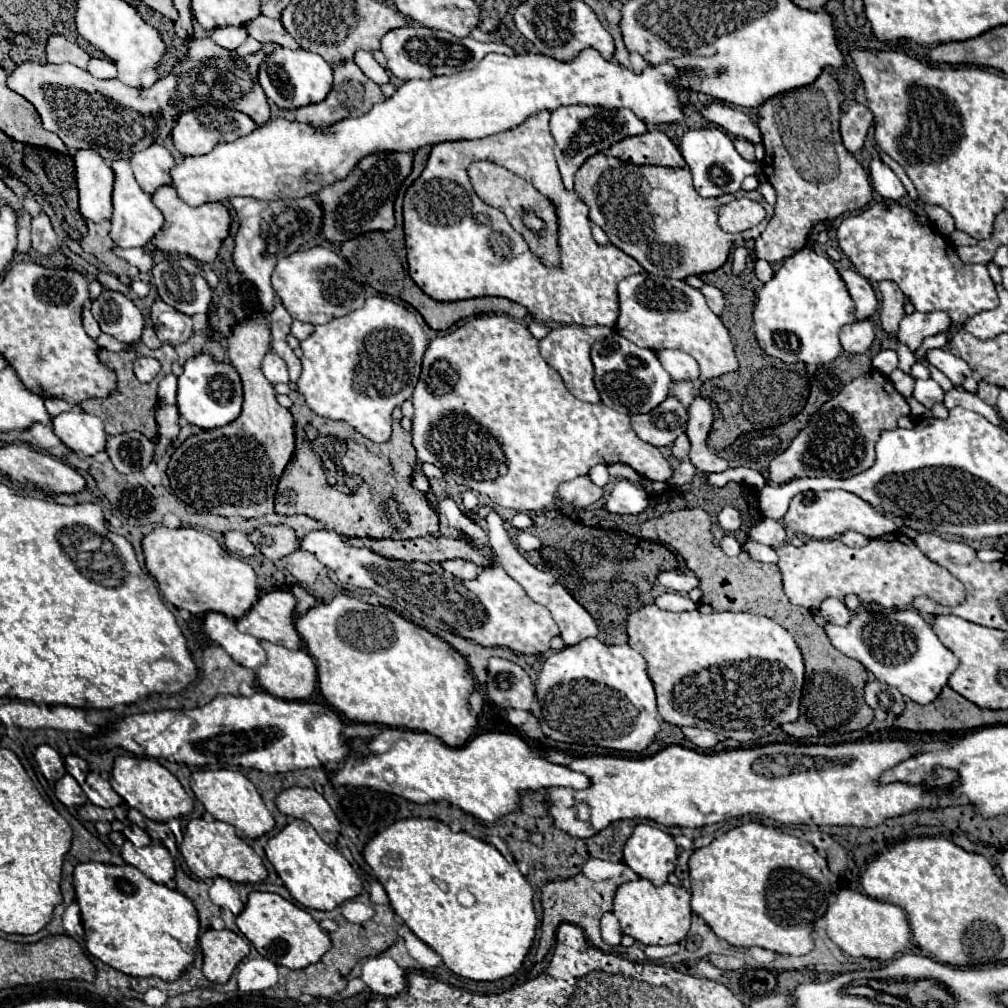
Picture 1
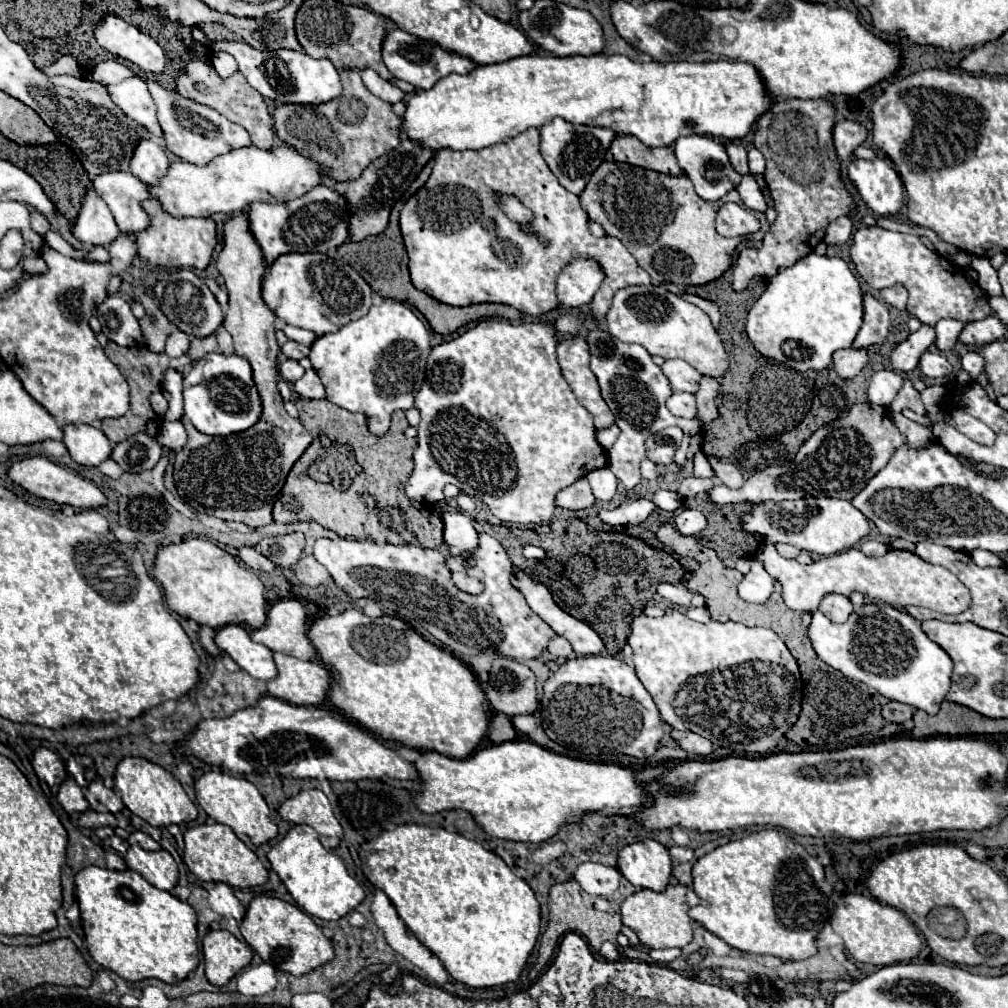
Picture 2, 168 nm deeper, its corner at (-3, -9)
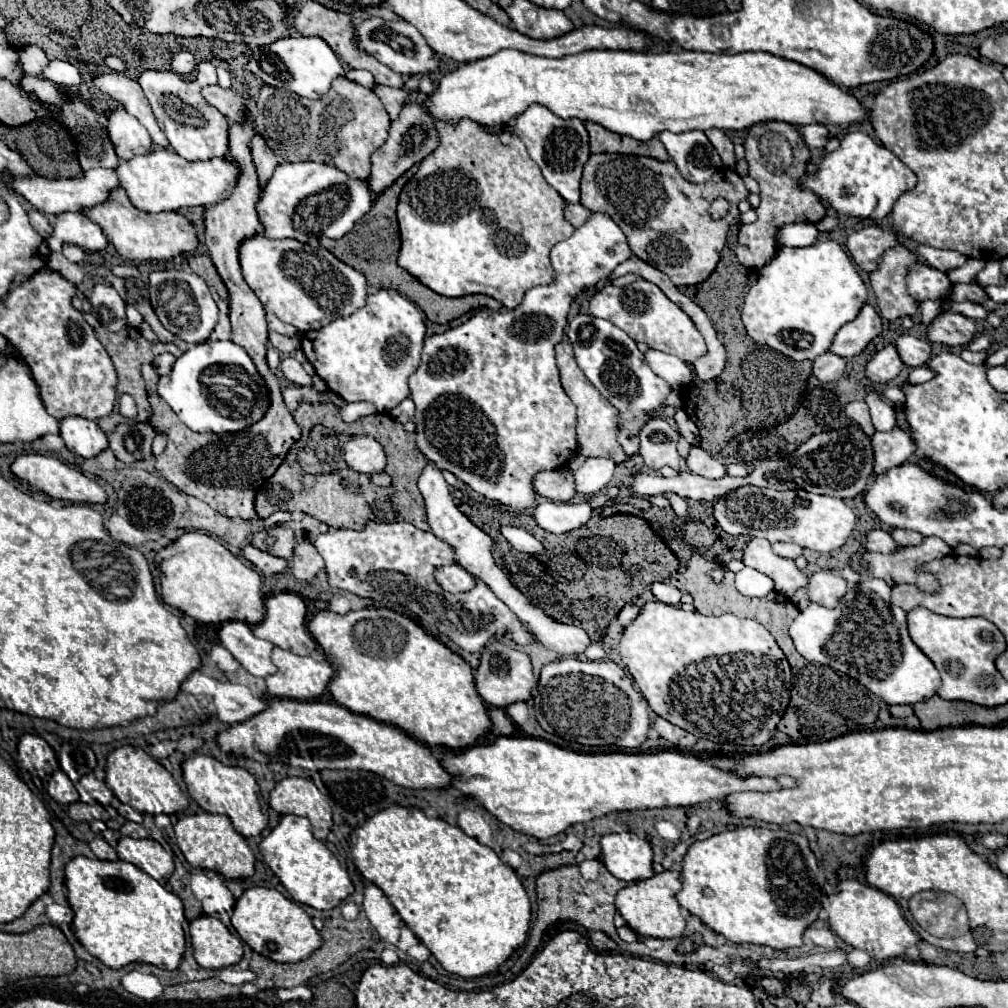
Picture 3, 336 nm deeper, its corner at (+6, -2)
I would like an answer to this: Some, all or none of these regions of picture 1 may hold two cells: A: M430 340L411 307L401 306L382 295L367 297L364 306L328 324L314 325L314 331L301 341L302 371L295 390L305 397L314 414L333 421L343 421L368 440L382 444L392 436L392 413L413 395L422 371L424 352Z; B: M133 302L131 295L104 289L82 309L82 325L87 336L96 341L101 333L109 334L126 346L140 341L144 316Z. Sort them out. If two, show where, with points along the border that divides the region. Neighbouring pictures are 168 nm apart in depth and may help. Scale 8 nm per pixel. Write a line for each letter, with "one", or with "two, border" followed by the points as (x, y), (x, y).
A: one
B: two, border (89, 305), (90, 312), (102, 332)

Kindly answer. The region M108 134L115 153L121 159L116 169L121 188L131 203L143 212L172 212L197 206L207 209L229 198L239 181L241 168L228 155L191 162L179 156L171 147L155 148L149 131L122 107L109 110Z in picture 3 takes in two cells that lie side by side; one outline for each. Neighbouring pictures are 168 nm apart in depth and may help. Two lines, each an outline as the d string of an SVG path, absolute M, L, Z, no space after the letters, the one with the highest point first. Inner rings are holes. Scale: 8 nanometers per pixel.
M122 107L109 110L108 134L115 153L121 160L149 154L155 148L149 131Z
M171 147L153 148L149 154L121 160L116 169L121 188L131 203L143 212L172 212L197 206L210 208L229 198L239 181L241 168L228 155L207 161L185 160Z

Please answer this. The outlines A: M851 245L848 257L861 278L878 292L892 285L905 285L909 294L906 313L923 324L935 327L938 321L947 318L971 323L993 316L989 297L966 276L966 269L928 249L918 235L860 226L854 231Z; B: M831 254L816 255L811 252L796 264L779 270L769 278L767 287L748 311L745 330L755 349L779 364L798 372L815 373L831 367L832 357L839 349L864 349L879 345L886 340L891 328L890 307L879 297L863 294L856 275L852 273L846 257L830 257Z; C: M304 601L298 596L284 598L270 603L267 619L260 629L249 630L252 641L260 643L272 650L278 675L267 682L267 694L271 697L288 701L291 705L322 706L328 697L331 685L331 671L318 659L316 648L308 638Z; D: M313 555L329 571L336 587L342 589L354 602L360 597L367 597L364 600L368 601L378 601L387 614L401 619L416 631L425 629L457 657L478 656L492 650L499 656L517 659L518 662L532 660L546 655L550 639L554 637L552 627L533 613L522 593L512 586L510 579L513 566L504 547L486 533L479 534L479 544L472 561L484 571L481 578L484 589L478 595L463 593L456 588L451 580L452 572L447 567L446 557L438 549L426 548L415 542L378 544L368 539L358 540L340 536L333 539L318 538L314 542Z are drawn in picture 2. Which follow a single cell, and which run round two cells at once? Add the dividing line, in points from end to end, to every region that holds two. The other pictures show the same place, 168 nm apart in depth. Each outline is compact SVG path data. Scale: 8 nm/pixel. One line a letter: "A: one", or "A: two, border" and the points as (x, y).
A: one
B: two, border (863, 294), (862, 322), (851, 342), (851, 346)
C: two, border (273, 652), (283, 652), (296, 656), (301, 660), (315, 660)
D: one

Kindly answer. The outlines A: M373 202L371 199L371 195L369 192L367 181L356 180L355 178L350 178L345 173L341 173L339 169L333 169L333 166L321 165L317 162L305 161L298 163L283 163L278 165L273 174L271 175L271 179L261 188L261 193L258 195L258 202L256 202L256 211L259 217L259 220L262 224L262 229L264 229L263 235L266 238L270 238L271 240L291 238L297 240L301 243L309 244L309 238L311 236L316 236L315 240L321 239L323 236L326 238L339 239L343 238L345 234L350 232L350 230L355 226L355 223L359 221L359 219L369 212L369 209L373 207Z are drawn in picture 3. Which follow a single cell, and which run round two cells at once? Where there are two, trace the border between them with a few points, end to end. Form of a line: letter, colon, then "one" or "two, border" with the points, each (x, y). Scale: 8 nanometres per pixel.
A: one

